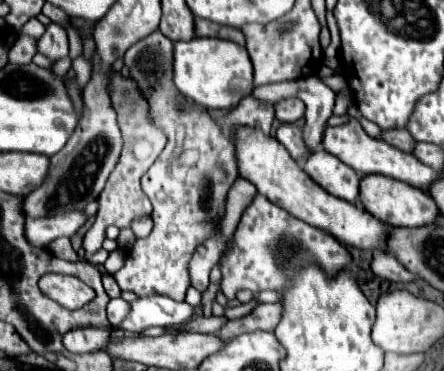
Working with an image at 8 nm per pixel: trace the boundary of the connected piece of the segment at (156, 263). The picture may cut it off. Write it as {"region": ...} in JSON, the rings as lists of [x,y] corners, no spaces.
{"region":[[[154,30],[146,40],[140,40],[124,54],[124,64],[148,102],[148,118],[166,132],[168,146],[142,178],[142,188],[154,206],[154,228],[148,238],[134,244],[128,252],[130,264],[124,264],[114,274],[114,280],[122,290],[130,290],[138,296],[162,294],[182,302],[190,286],[188,260],[194,248],[214,234],[224,214],[226,194],[236,180],[236,158],[232,140],[222,134],[208,110],[196,106],[176,90],[172,80],[172,52],[174,42],[160,30]]]}

